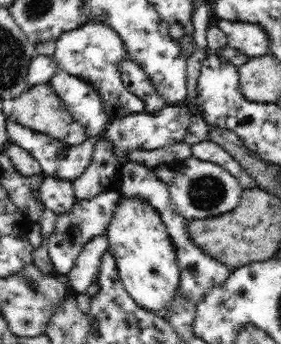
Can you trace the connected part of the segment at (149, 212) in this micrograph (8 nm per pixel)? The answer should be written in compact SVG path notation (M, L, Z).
M123 197L116 206L106 233L108 253L114 258L119 278L139 307L161 312L173 301L180 283L180 268L173 241L155 208L139 197Z

